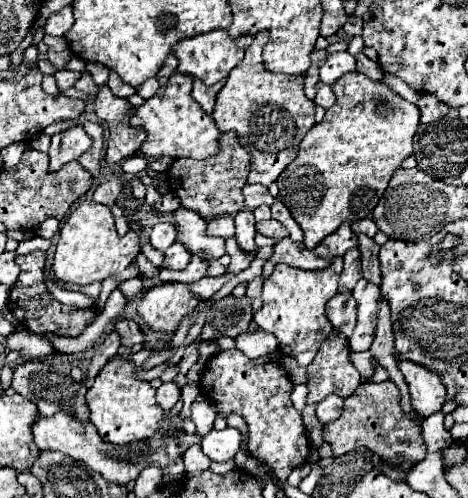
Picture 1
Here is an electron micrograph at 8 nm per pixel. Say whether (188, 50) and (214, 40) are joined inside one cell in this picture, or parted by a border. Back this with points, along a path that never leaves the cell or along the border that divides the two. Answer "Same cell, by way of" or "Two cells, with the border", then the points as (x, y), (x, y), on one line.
Same cell, by way of (188, 47)

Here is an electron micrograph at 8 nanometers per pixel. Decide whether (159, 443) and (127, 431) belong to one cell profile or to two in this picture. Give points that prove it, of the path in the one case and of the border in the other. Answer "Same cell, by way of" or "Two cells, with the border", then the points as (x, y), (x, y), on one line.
Two cells, with the border (90, 422), (97, 428), (101, 439), (110, 444), (123, 446), (152, 437), (158, 426), (160, 426), (160, 420), (162, 416), (165, 416), (166, 412)

